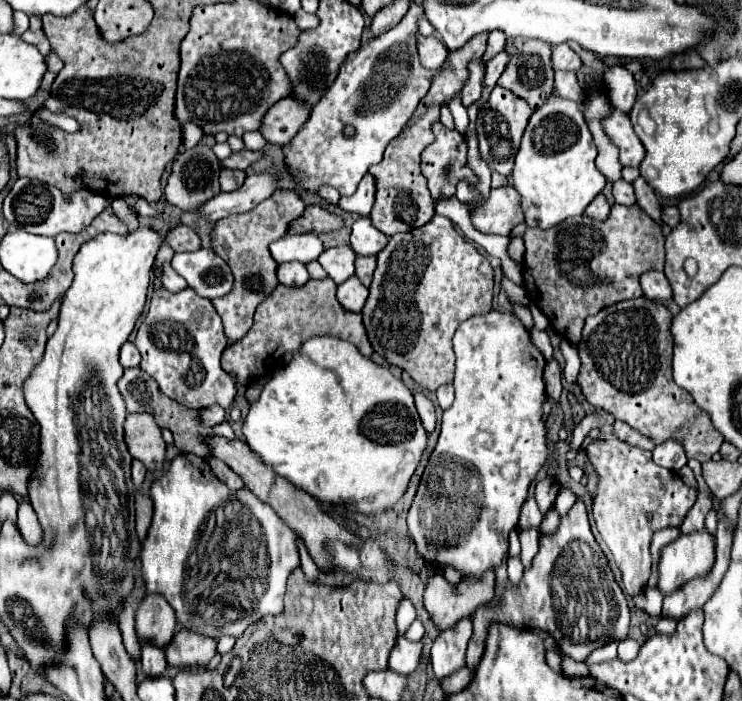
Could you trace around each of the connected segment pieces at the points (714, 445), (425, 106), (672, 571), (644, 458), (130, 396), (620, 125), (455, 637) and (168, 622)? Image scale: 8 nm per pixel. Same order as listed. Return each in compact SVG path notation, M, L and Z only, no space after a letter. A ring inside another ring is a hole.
M645 297L621 301L613 307L601 309L597 315L589 317L583 327L583 339L577 345L581 357L581 371L577 377L577 385L581 387L585 399L593 407L607 409L615 419L625 421L629 427L639 431L641 435L653 439L655 445L675 439L685 447L687 459L709 461L713 453L719 451L723 443L723 435L715 431L707 413L703 413L689 391L679 387L671 375L671 355L673 355L673 339L671 339L671 319L673 315L661 303L649 301Z
M487 33L483 35L475 35L475 39L471 39L465 47L461 47L455 53L449 53L447 57L447 67L443 67L439 71L439 75L433 79L433 85L429 89L429 93L421 99L415 115L411 117L411 121L407 123L407 127L395 137L391 139L391 143L385 149L383 161L377 163L375 167L371 167L371 175L375 175L377 181L377 195L375 195L375 205L371 211L371 223L385 235L395 235L399 231L411 231L415 227L421 227L423 223L427 223L433 213L435 213L435 199L431 199L431 193L427 191L427 179L423 179L421 173L421 151L433 143L433 133L431 133L431 123L435 123L439 119L439 109L441 103L451 99L465 83L467 79L467 63L473 57L483 57L487 47Z
M705 529L681 535L661 549L657 563L657 589L663 595L669 595L683 587L683 583L689 583L699 575L707 575L713 563L713 537Z
M601 427L605 441L587 445L587 455L593 469L599 473L599 489L593 499L593 517L597 529L613 553L613 559L623 575L625 591L635 597L651 577L651 539L653 533L667 527L679 527L697 499L697 491L687 487L681 477L653 463L651 453L619 441L611 435L611 427Z
M139 367L133 369L125 369L123 377L119 379L119 391L127 403L127 411L129 413L151 413L157 421L159 427L167 427L173 431L173 439L175 439L175 447L183 453L193 453L199 457L209 457L207 451L207 435L211 433L209 429L203 429L201 425L201 415L199 411L191 411L189 407L183 407L181 403L175 403L173 399L167 399L161 391L159 385Z
M611 107L611 115L607 115L607 119L603 121L603 131L605 135L609 135L611 143L619 147L621 165L639 167L645 157L645 149L639 137L633 133L629 115L623 115L623 111L615 111L615 107Z
M461 619L457 625L443 631L431 647L431 665L437 679L447 677L465 667L467 641L471 637L471 619Z
M145 595L145 599L141 601L141 605L135 613L135 631L137 631L137 639L141 645L151 643L155 647L165 647L175 635L175 623L177 623L175 613L161 595Z

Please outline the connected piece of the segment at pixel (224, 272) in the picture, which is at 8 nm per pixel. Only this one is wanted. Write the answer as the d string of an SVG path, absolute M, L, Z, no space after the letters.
M199 249L193 253L175 253L171 265L201 297L217 299L227 295L233 287L233 273L215 251Z

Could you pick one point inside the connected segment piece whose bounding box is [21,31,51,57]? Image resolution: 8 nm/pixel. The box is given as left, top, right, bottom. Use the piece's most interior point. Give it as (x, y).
(37, 38)

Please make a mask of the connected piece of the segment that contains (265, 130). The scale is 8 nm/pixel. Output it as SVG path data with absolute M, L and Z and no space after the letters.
M285 97L279 103L275 103L275 107L269 107L267 115L263 115L259 131L269 143L283 147L295 137L295 133L303 127L307 117L309 111L301 101Z

